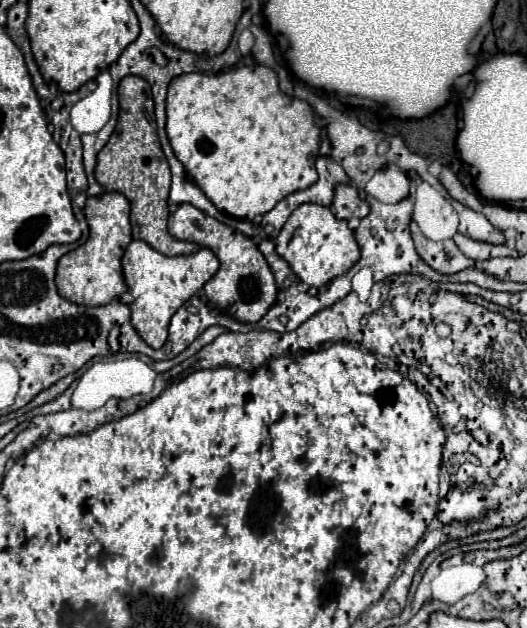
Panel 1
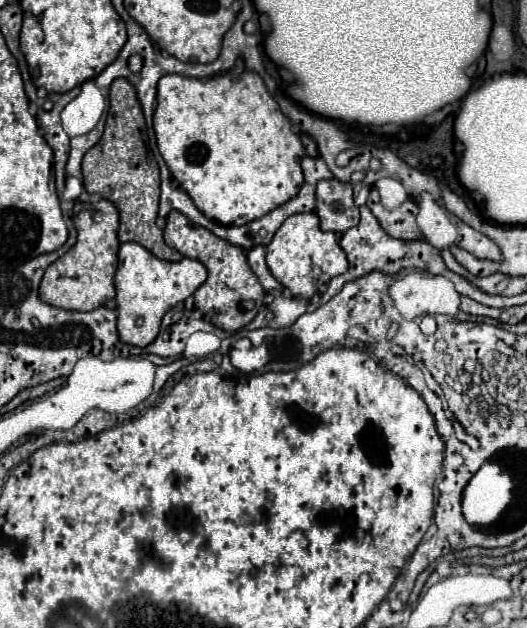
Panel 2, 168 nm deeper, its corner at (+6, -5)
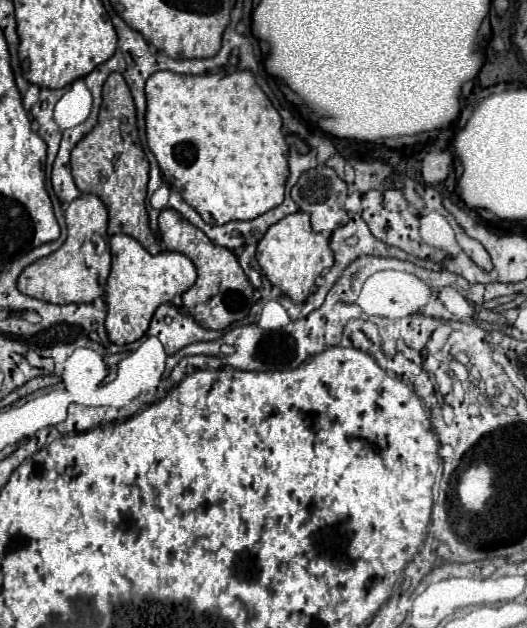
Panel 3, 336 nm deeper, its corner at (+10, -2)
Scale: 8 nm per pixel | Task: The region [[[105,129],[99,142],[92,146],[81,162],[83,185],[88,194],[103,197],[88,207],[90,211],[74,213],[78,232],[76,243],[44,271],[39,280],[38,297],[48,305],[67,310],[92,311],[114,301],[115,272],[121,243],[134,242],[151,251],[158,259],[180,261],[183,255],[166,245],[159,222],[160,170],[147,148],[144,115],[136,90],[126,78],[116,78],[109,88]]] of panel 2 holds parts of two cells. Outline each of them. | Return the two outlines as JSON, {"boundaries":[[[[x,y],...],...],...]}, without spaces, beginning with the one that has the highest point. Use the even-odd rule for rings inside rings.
{"boundaries":[[[[122,77],[114,79],[109,89],[109,107],[103,120],[102,138],[86,151],[81,162],[84,190],[111,201],[118,209],[117,235],[121,243],[139,243],[158,259],[180,261],[183,255],[166,245],[162,225],[156,227],[156,222],[159,222],[160,170],[145,142],[145,118],[136,90],[128,79]]],[[[104,198],[88,209],[90,211],[80,211],[78,215],[73,215],[73,224],[78,232],[75,245],[53,261],[39,280],[38,297],[53,307],[86,312],[106,305],[106,299],[114,301],[114,277],[121,244],[117,235],[118,209]]]]}

